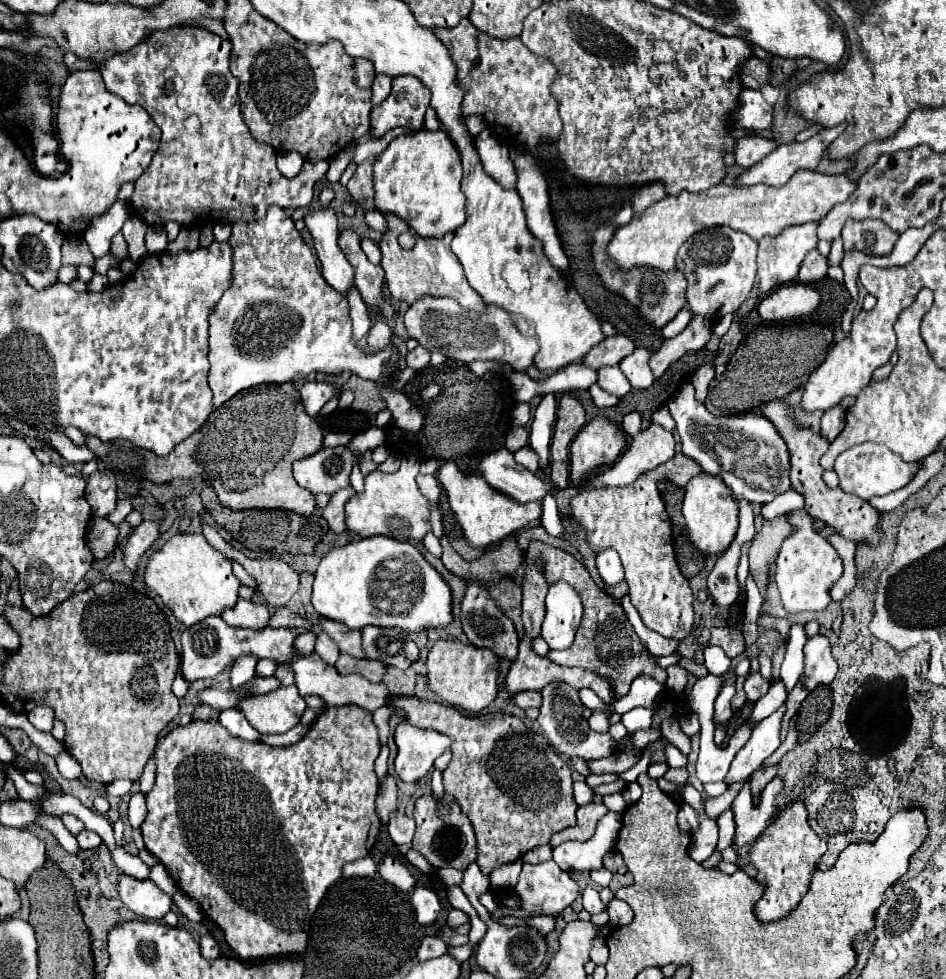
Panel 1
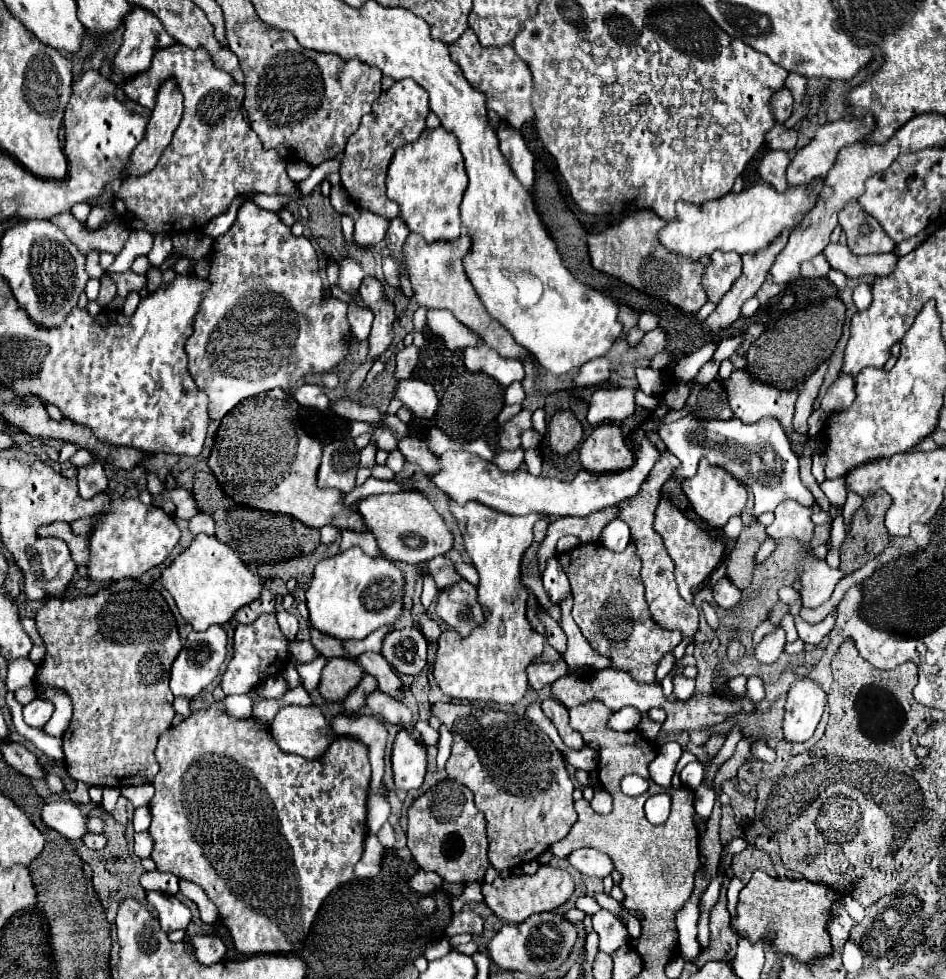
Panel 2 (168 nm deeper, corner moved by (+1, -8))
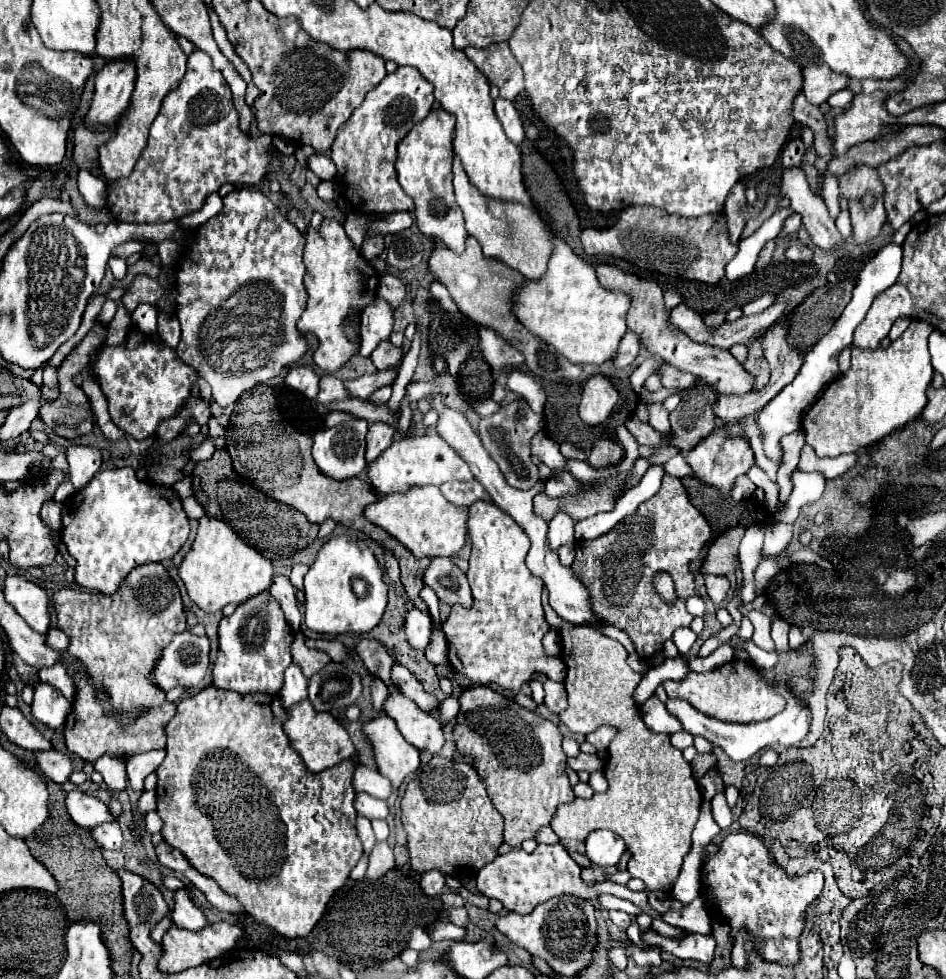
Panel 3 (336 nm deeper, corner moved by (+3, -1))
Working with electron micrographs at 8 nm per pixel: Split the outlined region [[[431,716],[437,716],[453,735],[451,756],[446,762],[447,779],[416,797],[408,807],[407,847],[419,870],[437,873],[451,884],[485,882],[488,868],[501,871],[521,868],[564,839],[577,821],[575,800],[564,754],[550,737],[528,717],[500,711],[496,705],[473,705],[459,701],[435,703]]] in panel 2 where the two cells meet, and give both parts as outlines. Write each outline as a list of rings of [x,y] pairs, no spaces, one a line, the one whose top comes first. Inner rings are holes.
[[[439,702],[431,707],[431,716],[437,716],[453,735],[451,756],[445,765],[448,778],[473,791],[477,810],[485,815],[491,867],[497,872],[506,868],[521,868],[524,863],[536,860],[544,851],[548,851],[553,843],[568,835],[577,821],[575,800],[572,798],[575,787],[566,771],[564,754],[556,749],[542,729],[528,717],[500,711],[496,705]]]
[[[447,778],[416,797],[407,811],[407,847],[419,870],[437,873],[443,881],[451,884],[485,882],[484,876],[491,866],[487,824],[485,815],[477,810],[473,791]]]

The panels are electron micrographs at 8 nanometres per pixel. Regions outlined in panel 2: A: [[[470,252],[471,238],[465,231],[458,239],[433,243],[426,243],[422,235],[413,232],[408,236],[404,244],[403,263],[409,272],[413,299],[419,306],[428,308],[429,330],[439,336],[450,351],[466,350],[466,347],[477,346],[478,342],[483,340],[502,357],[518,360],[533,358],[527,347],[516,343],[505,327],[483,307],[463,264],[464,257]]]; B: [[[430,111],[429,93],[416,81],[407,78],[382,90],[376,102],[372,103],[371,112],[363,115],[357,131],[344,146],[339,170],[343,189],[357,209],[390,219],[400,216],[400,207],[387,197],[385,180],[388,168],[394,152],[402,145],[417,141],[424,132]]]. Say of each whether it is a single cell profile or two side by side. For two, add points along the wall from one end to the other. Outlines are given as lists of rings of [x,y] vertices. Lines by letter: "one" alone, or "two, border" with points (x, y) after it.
A: two, border (428, 309), (430, 307), (447, 308), (481, 339)
B: one

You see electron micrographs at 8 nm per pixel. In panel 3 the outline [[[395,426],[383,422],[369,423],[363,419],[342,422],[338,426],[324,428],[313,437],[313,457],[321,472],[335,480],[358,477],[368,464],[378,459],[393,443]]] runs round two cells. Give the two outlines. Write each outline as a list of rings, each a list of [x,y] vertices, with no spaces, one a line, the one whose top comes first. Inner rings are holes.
[[[353,419],[318,431],[313,437],[313,457],[319,470],[335,480],[346,480],[358,477],[365,468],[368,468],[365,451],[369,425],[367,420]]]
[[[383,422],[371,423],[366,436],[365,460],[369,464],[381,456],[393,443],[395,426]]]

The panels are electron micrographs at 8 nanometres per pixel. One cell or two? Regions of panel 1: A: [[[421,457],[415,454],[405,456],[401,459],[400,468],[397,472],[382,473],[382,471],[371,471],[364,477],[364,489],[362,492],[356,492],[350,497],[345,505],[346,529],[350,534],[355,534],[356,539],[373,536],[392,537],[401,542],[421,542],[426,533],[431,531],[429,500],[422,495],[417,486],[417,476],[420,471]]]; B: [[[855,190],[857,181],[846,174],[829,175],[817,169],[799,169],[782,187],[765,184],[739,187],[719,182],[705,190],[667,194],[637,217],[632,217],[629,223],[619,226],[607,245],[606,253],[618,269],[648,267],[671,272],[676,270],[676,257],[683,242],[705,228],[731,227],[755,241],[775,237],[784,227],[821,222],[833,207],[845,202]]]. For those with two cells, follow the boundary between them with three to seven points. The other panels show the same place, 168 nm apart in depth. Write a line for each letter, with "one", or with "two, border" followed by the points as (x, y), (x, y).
A: one
B: one

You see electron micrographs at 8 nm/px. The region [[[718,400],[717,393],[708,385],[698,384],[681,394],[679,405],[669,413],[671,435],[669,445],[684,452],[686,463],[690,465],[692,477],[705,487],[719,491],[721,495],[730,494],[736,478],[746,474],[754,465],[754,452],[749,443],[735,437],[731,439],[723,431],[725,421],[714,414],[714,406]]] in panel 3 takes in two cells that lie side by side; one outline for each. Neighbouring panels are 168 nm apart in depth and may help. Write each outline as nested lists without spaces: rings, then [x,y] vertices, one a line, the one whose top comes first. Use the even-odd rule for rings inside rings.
[[[698,384],[683,392],[679,405],[669,413],[669,445],[687,452],[702,438],[723,428],[725,421],[719,419],[713,410],[717,400],[717,393],[708,385]]]
[[[717,429],[706,438],[698,441],[690,451],[684,452],[686,463],[690,465],[692,477],[705,487],[719,491],[721,495],[730,494],[736,478],[746,474],[754,465],[754,452],[749,443],[735,437],[731,439],[723,429]]]

